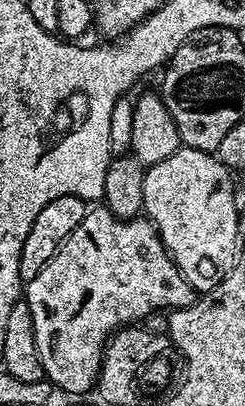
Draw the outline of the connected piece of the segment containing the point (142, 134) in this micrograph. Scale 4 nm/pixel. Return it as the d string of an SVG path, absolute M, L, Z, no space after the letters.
M159 94L144 95L133 102L134 137L130 154L113 158L106 169L104 182L103 206L120 219L134 219L144 209L144 173L158 161L166 161L170 153L181 147L178 125L174 125L174 117L170 117L170 109L166 109L163 98Z

